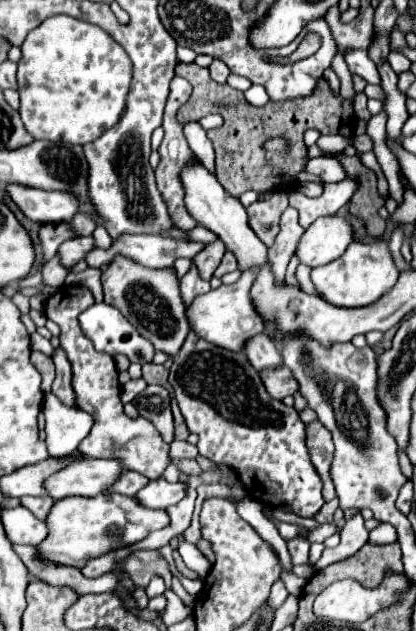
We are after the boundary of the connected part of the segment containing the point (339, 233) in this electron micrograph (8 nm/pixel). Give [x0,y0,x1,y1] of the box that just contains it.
[296,216,354,266]

